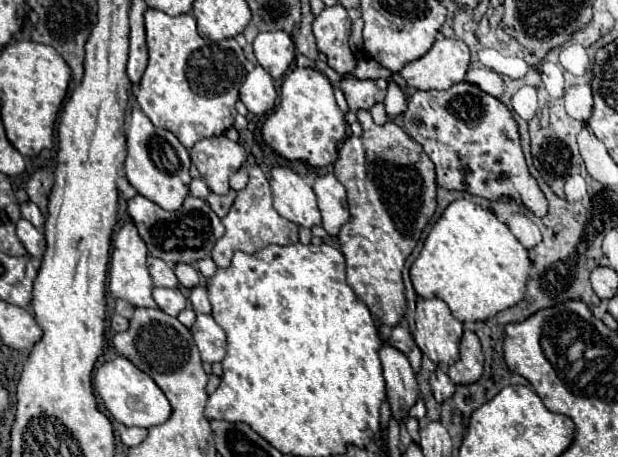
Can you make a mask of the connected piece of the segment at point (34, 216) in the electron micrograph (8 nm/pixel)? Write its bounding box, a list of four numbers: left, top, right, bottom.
[21,201,45,231]

